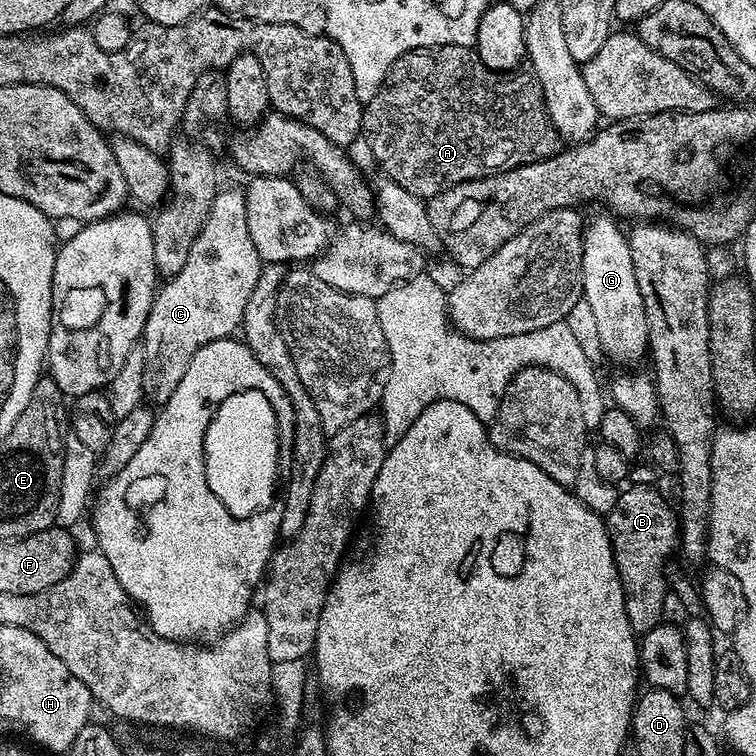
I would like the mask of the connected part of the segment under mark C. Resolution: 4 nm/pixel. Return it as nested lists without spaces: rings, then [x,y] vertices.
[[[238,187],[217,191],[214,202],[206,214],[206,222],[200,233],[190,246],[190,254],[182,266],[159,285],[152,309],[146,318],[146,326],[142,337],[144,353],[144,369],[142,370],[142,386],[144,395],[153,405],[162,406],[174,394],[178,382],[182,382],[182,374],[186,374],[186,366],[190,366],[190,358],[215,340],[227,340],[232,332],[244,323],[244,311],[250,302],[250,294],[254,294],[254,286],[258,283],[262,261],[258,250],[254,250],[254,238],[250,238],[250,226],[246,222],[246,202],[244,193]]]

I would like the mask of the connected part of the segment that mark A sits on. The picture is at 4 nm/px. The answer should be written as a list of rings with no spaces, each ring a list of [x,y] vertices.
[[[436,44],[433,48],[415,48],[410,50],[395,60],[392,68],[386,74],[384,85],[380,87],[378,94],[374,94],[374,98],[370,98],[370,102],[363,105],[364,113],[360,123],[362,140],[368,143],[368,148],[372,151],[373,158],[380,163],[380,168],[384,171],[381,173],[387,179],[398,182],[398,186],[410,190],[410,194],[421,198],[431,198],[438,195],[442,190],[446,190],[455,184],[460,184],[464,180],[477,180],[483,176],[490,176],[497,170],[517,168],[530,162],[548,160],[551,156],[561,151],[562,137],[556,133],[556,127],[553,126],[552,119],[548,116],[548,107],[544,101],[544,91],[539,82],[536,81],[535,75],[516,75],[520,74],[490,70],[480,61],[479,56],[476,55],[472,48],[463,48],[453,44]]]

